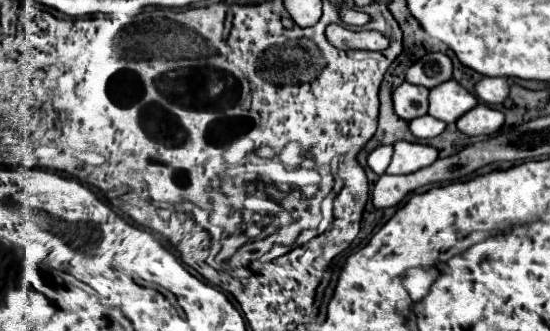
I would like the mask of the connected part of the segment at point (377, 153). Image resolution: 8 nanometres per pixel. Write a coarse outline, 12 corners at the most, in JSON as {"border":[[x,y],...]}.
{"border":[[377,147],[369,157],[369,167],[383,175],[391,163],[393,147]]}

